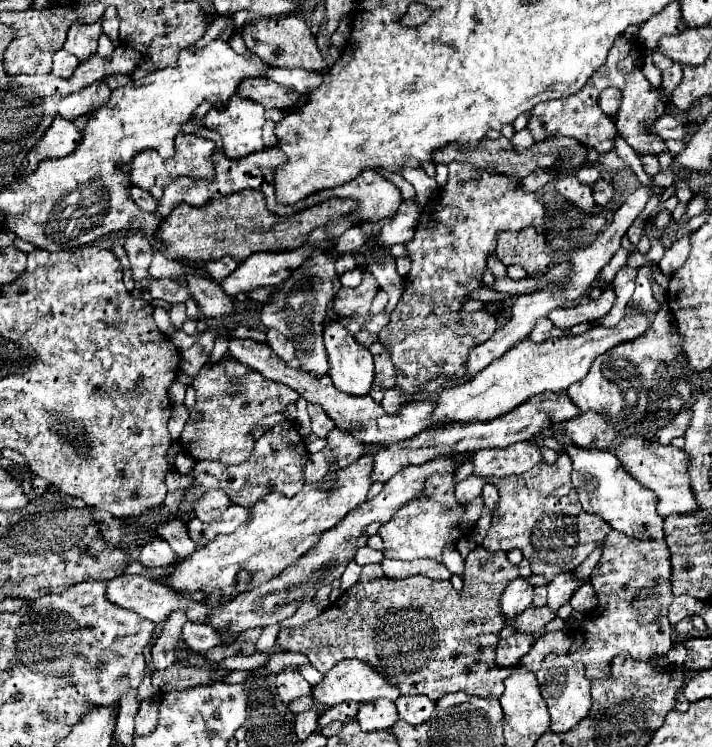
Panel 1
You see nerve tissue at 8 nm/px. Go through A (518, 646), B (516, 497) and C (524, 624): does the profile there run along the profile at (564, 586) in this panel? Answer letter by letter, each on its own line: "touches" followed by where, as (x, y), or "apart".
A: apart
B: touches (560, 573)
C: touches (551, 608)

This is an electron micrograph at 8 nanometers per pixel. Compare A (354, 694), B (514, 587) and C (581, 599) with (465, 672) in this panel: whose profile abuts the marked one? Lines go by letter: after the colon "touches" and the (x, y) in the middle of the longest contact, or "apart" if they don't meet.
A: touches (372, 668)
B: touches (500, 597)
C: apart

